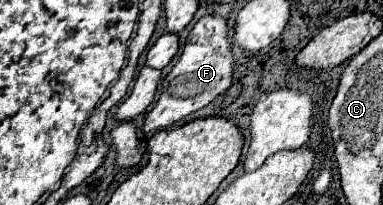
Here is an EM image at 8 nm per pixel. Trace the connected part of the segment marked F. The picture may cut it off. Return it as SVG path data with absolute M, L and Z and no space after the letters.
M203 16L189 32L179 60L175 62L171 72L163 78L161 86L167 88L161 90L153 110L145 114L141 132L149 134L169 128L173 122L207 106L215 96L219 96L231 86L231 74L233 74L233 54L227 36L227 22L221 16Z

